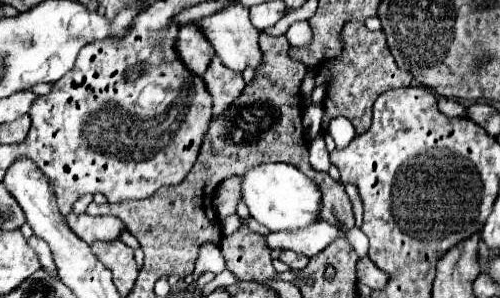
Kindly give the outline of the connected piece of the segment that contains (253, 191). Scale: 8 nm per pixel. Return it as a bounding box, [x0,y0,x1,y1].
[241,163,321,231]

